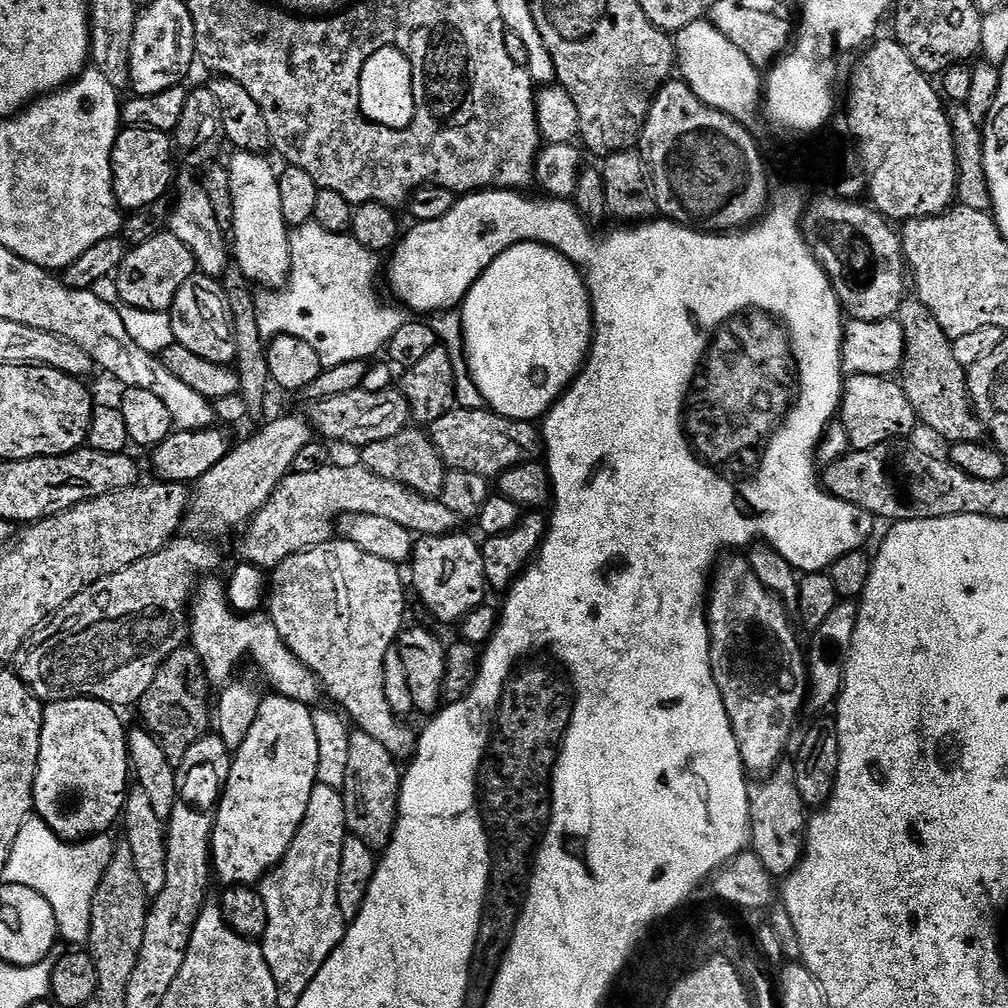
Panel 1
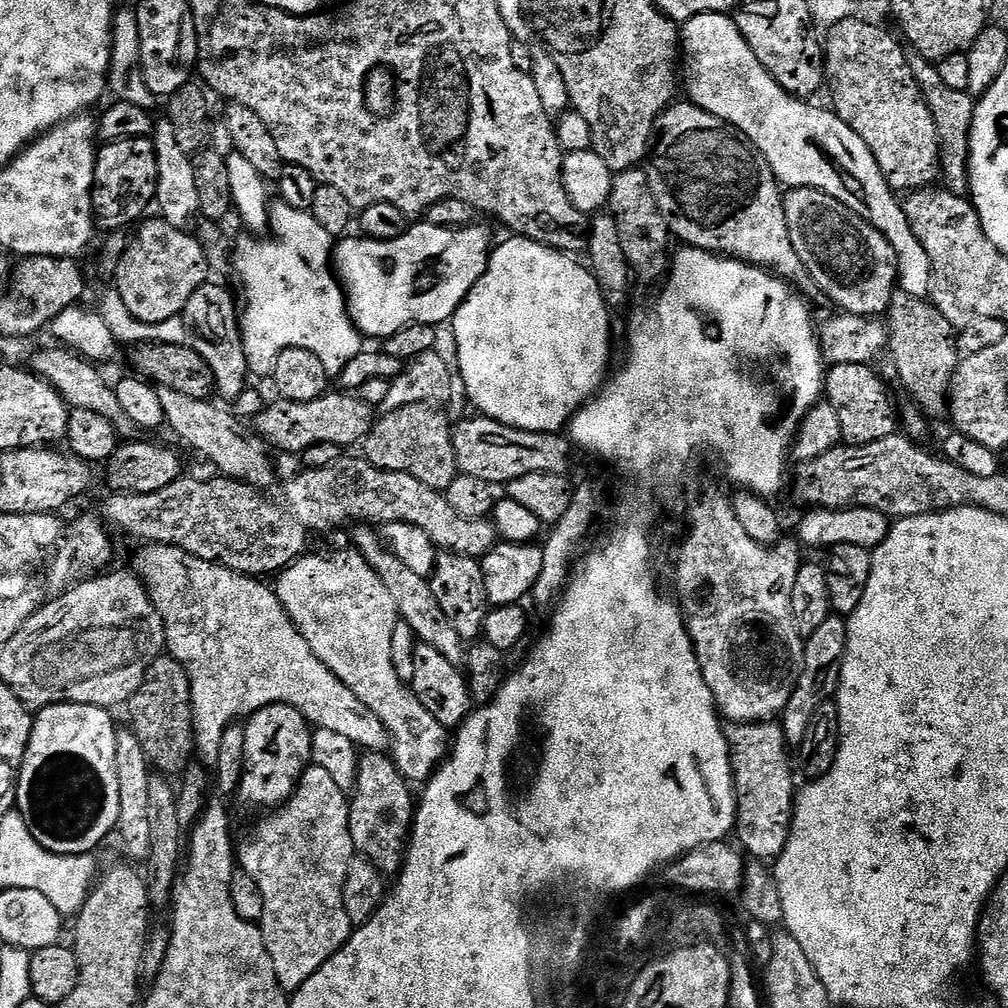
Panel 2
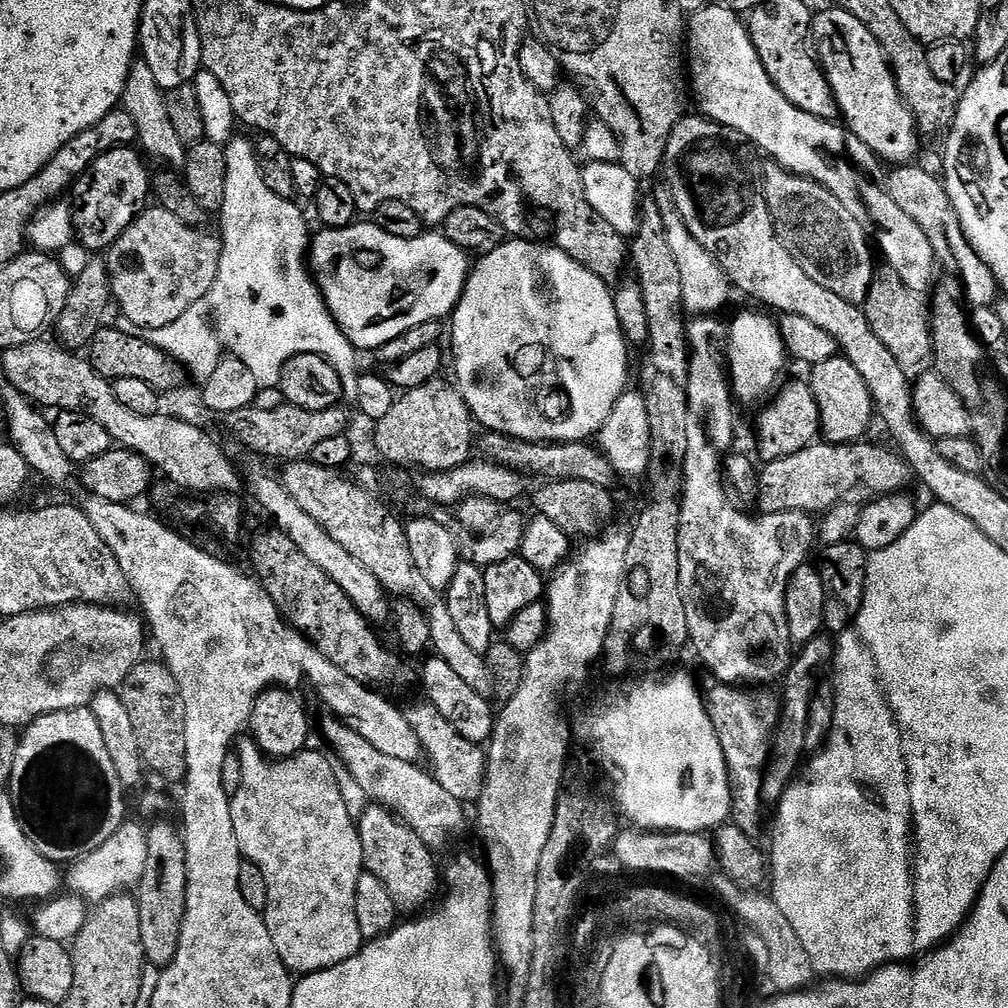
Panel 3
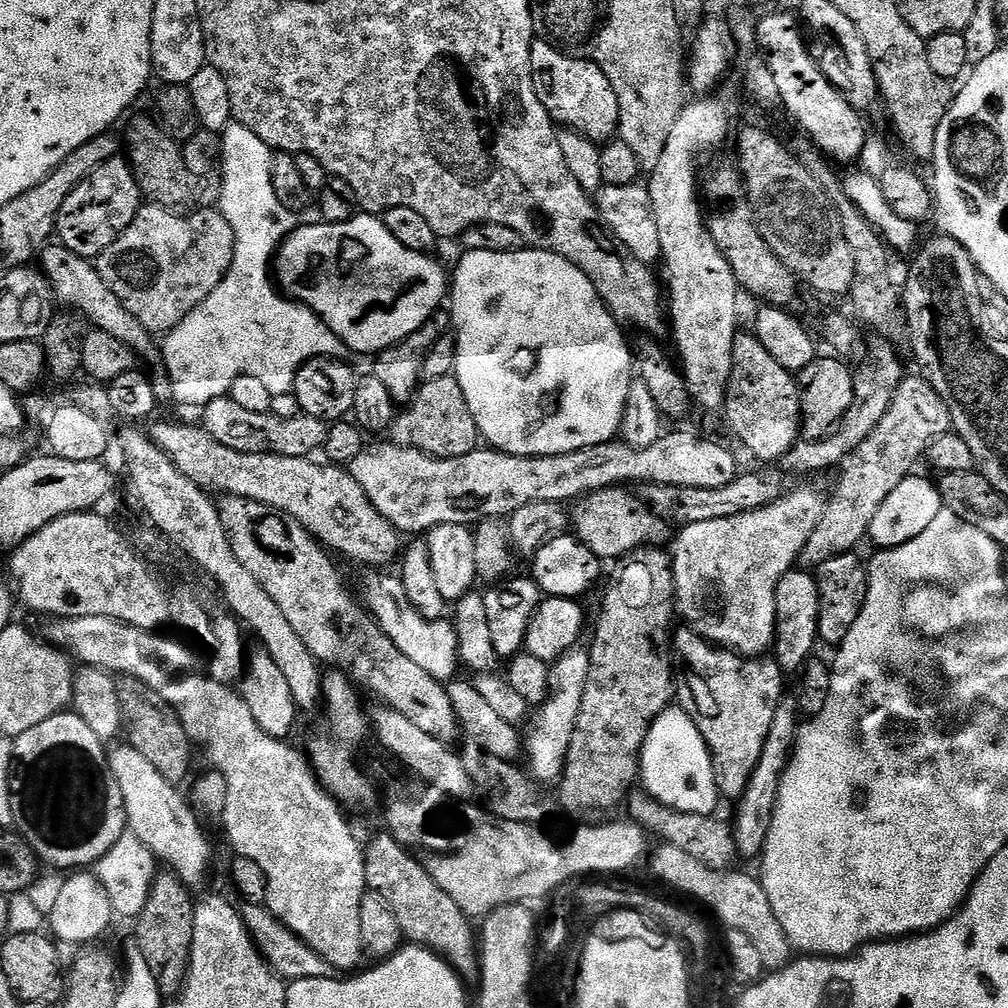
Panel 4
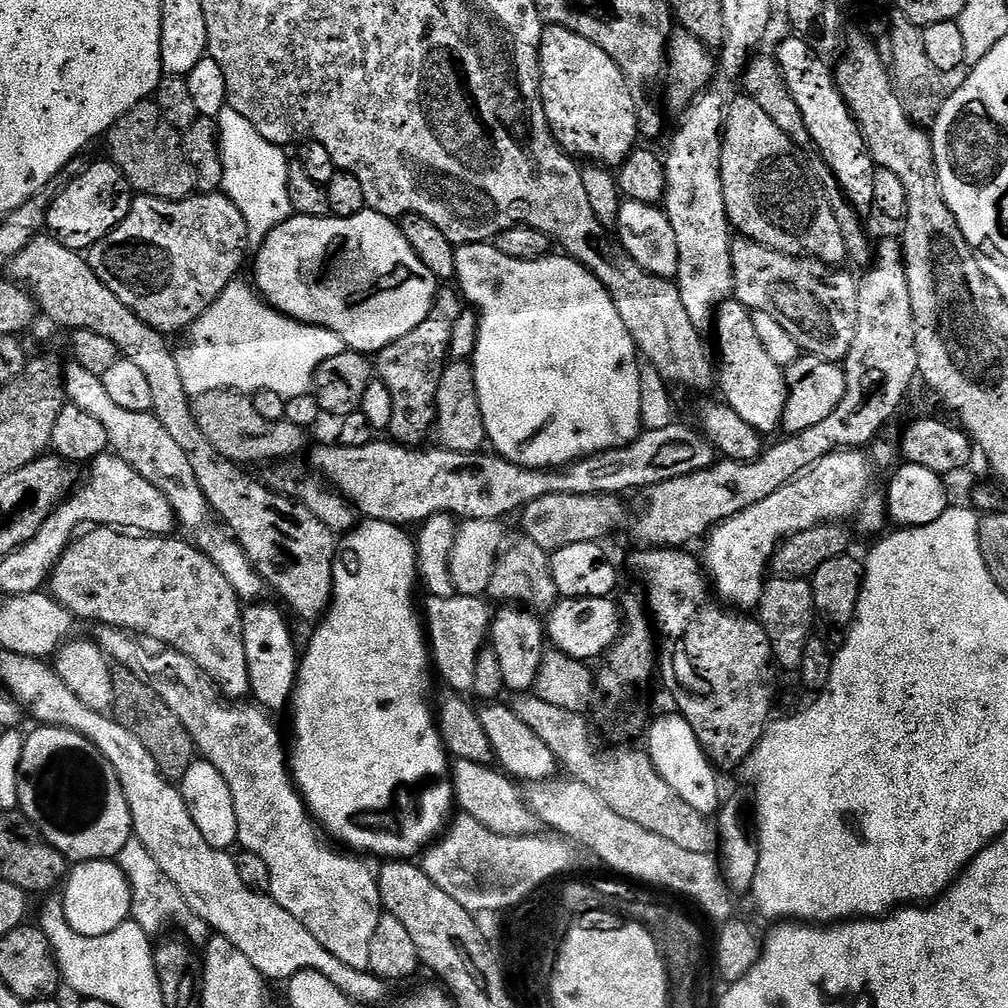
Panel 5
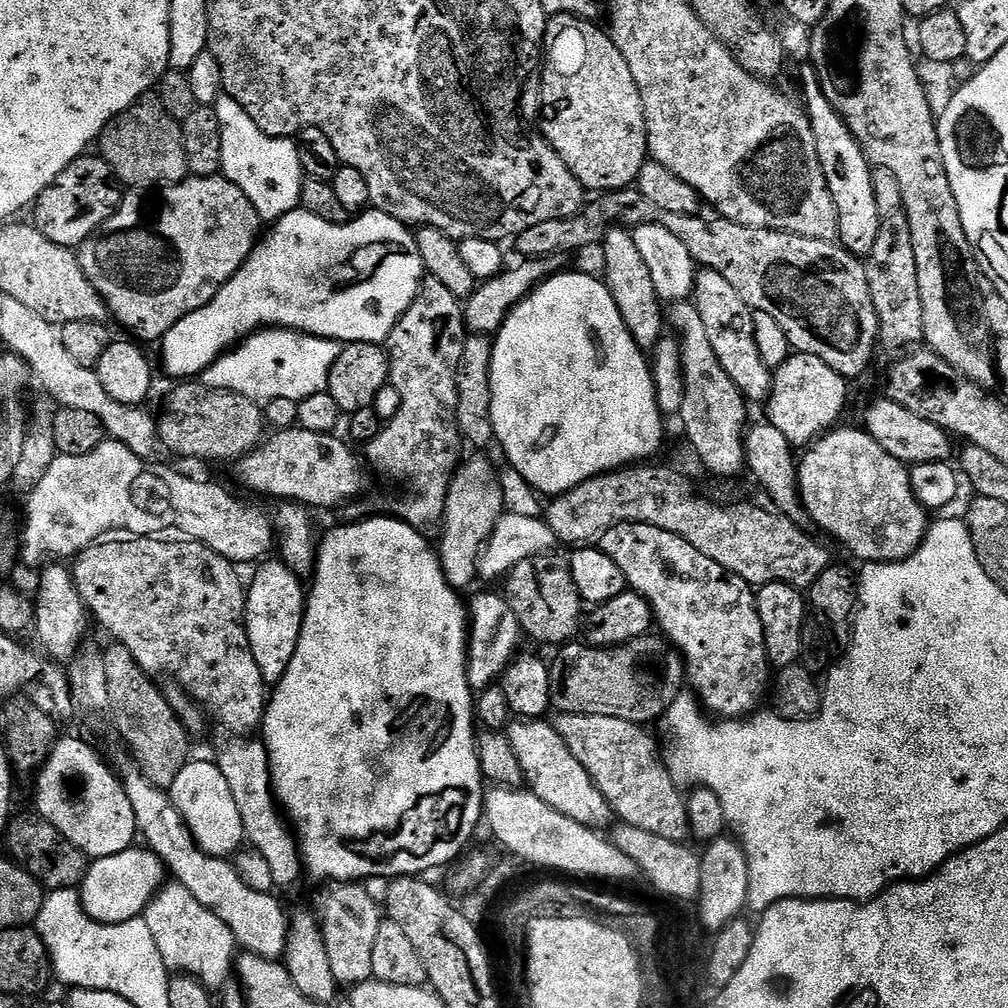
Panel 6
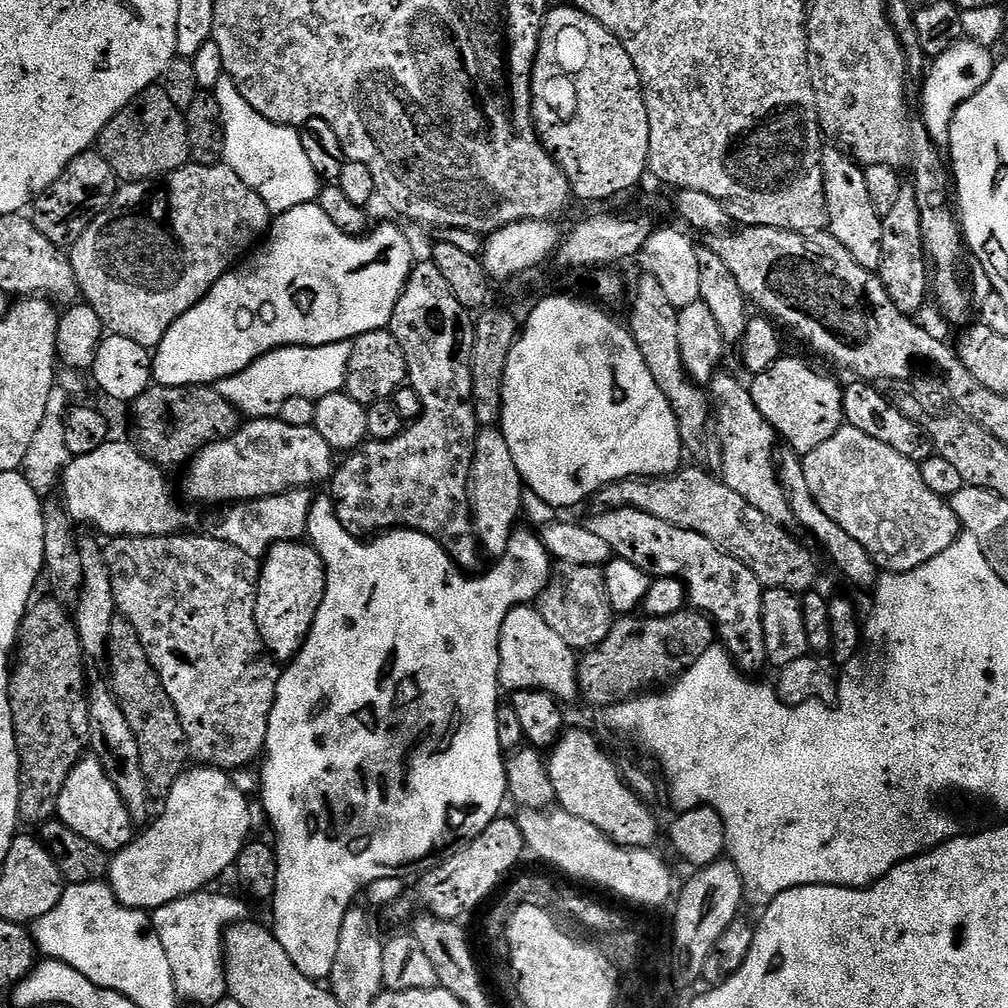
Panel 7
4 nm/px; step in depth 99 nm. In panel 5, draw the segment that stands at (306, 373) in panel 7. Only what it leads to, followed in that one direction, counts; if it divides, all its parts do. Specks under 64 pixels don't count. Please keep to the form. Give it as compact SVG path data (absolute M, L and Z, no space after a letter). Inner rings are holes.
M244 278L231 280L223 294L187 329L188 341L184 349L176 352L176 361L178 375L182 377L182 386L186 386L189 397L195 398L210 390L223 388L245 394L274 390L274 394L282 394L285 400L306 396L312 392L312 379L316 376L318 366L322 366L326 358L334 358L334 354L346 351L338 334L328 328L317 328L315 324L302 324L299 320L283 316L261 299L249 281L248 284Z

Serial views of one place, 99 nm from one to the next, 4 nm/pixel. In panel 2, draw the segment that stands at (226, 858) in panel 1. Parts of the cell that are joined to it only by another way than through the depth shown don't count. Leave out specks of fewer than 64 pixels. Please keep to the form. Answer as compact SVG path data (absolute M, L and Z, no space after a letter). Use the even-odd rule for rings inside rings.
M271 704L247 717L244 733L246 754L238 800L252 808L275 809L291 798L297 782L310 766L313 729L296 708Z

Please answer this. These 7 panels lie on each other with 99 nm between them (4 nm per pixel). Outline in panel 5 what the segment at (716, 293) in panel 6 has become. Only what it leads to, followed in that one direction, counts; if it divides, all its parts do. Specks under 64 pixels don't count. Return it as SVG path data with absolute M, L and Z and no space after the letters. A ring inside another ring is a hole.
M729 298L718 306L714 316L714 329L716 328L716 344L718 346L718 390L721 391L723 401L730 405L740 418L745 419L750 426L754 426L761 435L768 436L783 423L785 404L788 401L788 384L785 371L777 366L770 354L763 349L758 334L755 333L752 312L744 304Z

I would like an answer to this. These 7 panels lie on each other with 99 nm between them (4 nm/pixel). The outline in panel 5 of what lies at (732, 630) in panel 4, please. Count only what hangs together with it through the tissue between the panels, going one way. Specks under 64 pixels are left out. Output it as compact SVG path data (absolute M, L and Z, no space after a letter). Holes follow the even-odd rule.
M863 451L831 452L826 458L819 460L813 468L803 472L798 478L794 478L782 490L778 490L778 494L774 494L770 498L750 506L750 510L742 510L742 514L734 514L728 520L716 525L707 537L706 543L708 545L704 548L704 556L702 555L702 564L710 573L715 595L725 605L736 610L759 609L766 583L764 571L766 573L769 571L772 557L776 555L778 545L787 540L789 536L798 534L802 530L810 530L829 522L848 522L851 516L856 516L856 524L862 531L881 531L880 533L883 533L885 531L884 523L887 525L890 517L885 493L882 491L881 485L880 488L876 485L875 470L877 471L873 461Z

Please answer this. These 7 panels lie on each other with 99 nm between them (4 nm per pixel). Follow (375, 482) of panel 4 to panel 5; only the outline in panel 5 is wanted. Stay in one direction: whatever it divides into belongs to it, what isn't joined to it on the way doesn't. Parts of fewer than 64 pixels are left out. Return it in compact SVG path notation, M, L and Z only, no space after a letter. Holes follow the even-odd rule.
M680 422L662 430L641 431L632 444L583 456L555 470L523 468L495 455L449 452L439 446L420 452L424 450L385 440L349 448L339 442L324 444L313 450L311 467L355 506L361 517L401 526L419 526L443 512L461 521L503 521L515 508L522 510L546 494L625 494L706 470L718 459L717 449L695 427L687 428Z

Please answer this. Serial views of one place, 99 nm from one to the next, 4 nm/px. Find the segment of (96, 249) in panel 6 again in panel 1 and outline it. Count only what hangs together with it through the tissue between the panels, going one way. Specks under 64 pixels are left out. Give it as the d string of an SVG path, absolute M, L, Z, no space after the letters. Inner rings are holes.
M170 231L159 232L150 242L135 245L129 251L122 266L114 273L120 300L131 308L150 310L151 312L168 312L171 309L178 290L190 277L197 275L194 254Z

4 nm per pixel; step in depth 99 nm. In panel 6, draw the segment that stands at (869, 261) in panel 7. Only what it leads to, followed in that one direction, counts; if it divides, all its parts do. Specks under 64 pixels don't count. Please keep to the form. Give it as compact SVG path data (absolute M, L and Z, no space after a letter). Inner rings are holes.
M805 66L800 72L800 84L804 87L802 103L814 130L814 146L818 150L818 162L822 166L822 174L826 174L828 189L838 210L839 243L850 255L866 258L870 250L874 250L874 242L878 238L882 219L878 210L878 201L874 199L872 181L874 169L864 157L863 150L858 146L854 134L850 134L838 110L830 106L830 98L826 98L822 90L816 69Z

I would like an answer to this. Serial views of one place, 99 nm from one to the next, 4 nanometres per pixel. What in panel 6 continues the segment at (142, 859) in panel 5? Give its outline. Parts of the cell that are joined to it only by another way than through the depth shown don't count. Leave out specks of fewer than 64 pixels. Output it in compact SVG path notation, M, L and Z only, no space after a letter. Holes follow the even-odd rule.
M177 880L165 883L145 908L142 918L171 973L193 976L212 992L221 991L229 983L234 970L234 950L238 948L233 931L222 918L202 906L186 886Z

